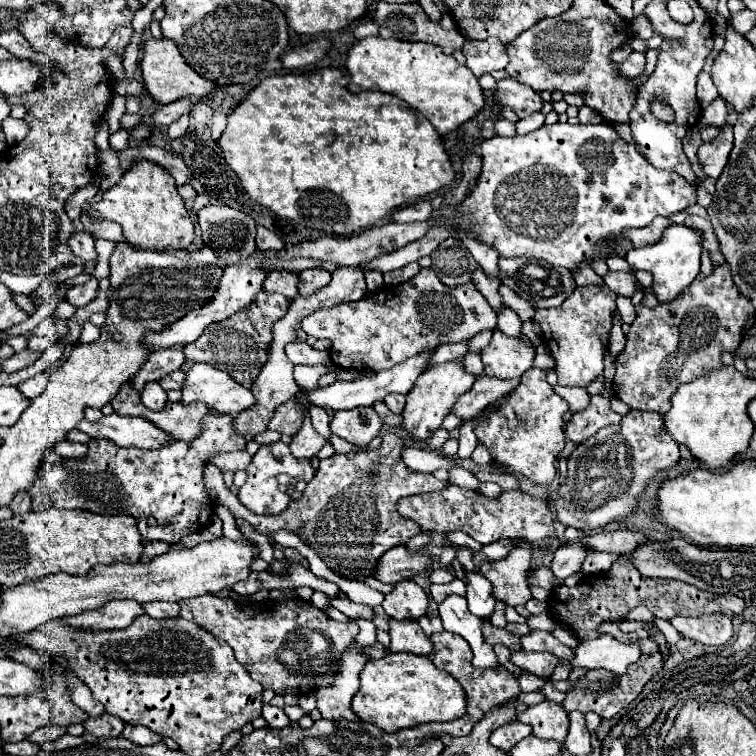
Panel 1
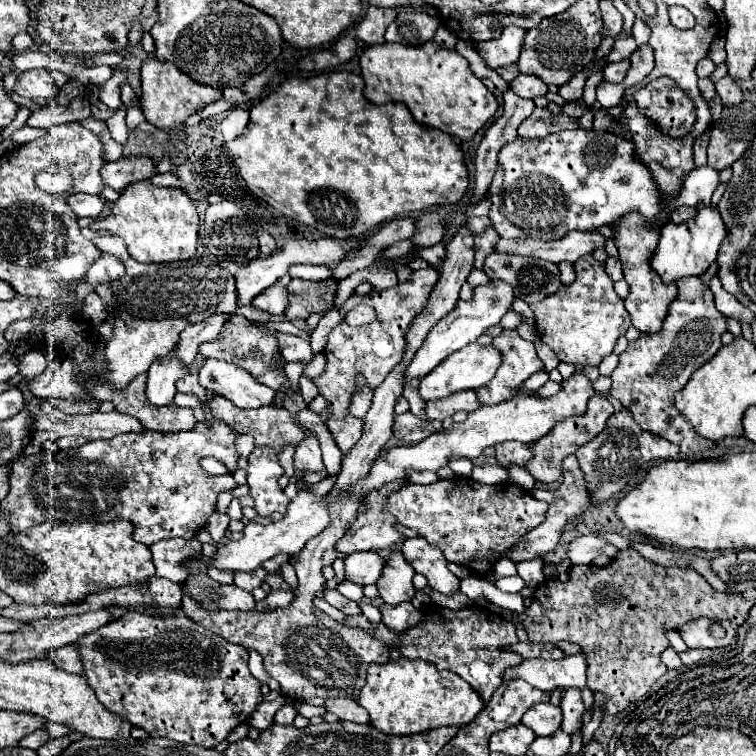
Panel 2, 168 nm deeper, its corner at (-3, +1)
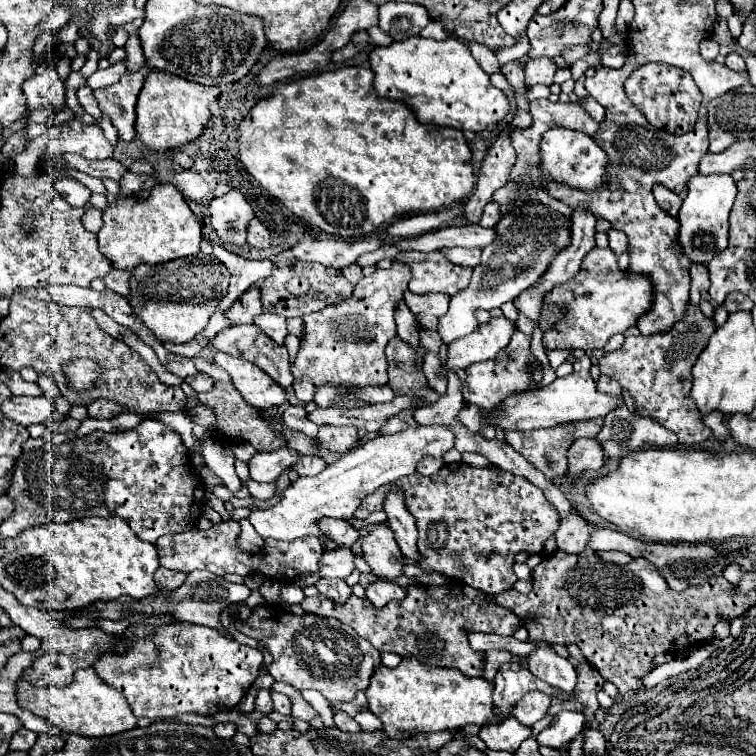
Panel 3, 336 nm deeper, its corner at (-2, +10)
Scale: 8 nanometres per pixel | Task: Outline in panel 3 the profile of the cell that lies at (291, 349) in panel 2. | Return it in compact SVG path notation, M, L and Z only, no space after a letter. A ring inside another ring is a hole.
M259 314L255 320L253 320L271 340L275 340L277 344L283 344L285 342L285 336L289 334L287 332L287 326L285 326L285 318L281 316L275 316L275 314Z

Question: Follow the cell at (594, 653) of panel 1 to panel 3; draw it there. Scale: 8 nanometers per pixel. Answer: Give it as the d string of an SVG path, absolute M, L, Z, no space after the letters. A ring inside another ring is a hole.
M489 650L489 652L485 652L485 664L483 664L483 678L485 680L493 680L495 678L495 674L497 674L497 670L499 670L499 666L501 664L505 664L505 662L521 662L521 664L525 664L525 658L521 658L521 656L513 656L513 654L505 654L503 650Z

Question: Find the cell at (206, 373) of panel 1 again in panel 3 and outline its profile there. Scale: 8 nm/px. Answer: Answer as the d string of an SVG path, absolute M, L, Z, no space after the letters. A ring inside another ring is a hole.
M225 352L215 354L215 364L229 372L233 386L237 386L245 402L255 406L257 410L275 408L287 402L285 390L269 374L265 374L259 366L243 358L229 356Z

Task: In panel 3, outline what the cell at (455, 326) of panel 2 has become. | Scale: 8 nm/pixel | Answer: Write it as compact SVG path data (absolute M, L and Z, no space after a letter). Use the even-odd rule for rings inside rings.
M529 200L515 206L511 212L503 214L495 224L497 238L483 248L481 262L473 268L471 284L451 298L449 312L439 318L439 334L445 344L471 334L477 328L475 310L477 308L499 308L505 302L513 302L523 290L539 280L539 276L549 268L553 258L571 242L571 218L553 210L551 206Z

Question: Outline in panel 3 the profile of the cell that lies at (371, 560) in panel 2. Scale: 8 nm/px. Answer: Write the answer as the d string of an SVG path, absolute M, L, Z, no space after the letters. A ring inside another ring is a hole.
M337 548L337 550L327 550L321 556L319 562L319 574L323 578L347 578L353 570L353 550L351 548Z

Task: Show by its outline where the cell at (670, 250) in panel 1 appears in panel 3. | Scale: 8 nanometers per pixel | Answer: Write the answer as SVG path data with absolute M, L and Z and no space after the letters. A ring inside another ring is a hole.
M695 174L689 180L689 194L683 200L683 206L679 210L677 220L681 222L679 230L679 246L685 256L689 256L693 262L705 262L709 264L715 254L725 250L727 246L727 230L729 230L729 212L733 208L737 196L735 180L729 174ZM695 244L699 244L699 248Z

